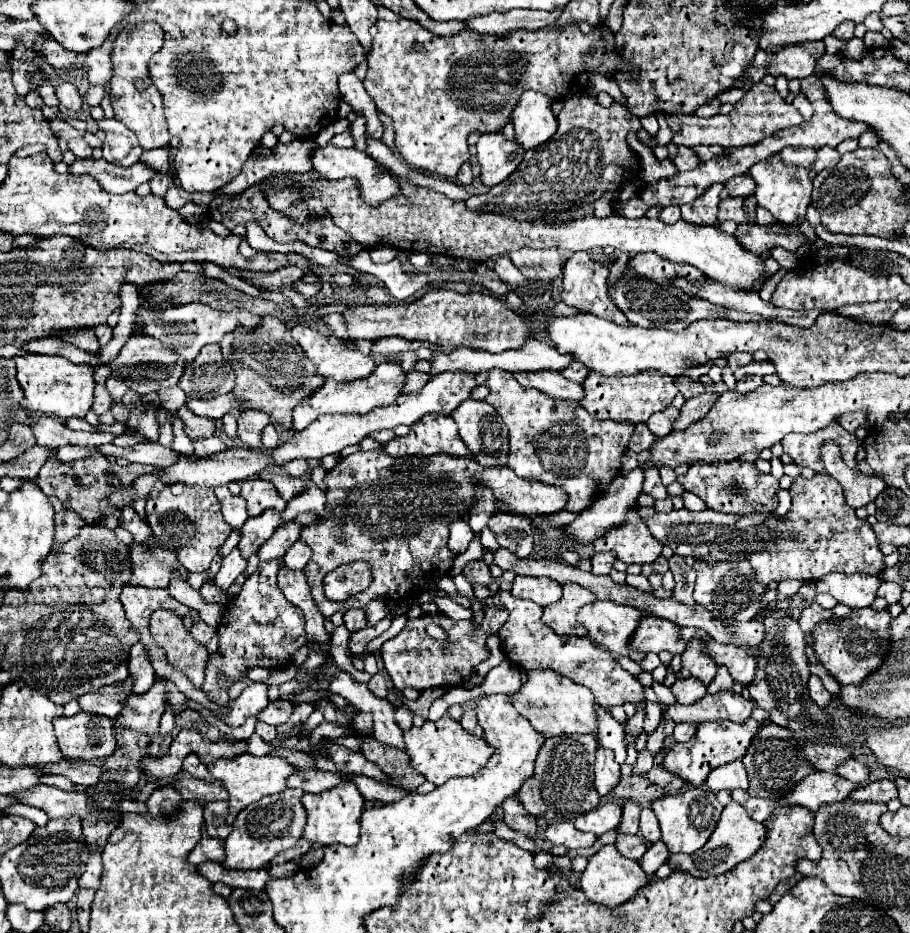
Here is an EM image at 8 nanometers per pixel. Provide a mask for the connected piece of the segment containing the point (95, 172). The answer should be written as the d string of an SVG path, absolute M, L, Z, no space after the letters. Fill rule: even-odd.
M85 158L85 160L75 160L69 168L71 174L89 174L95 176L95 180L99 180L99 184L111 192L111 194L127 194L137 190L139 184L149 182L155 174L155 170L143 162L137 162L133 166L117 166L111 164L107 160L93 160L93 158Z

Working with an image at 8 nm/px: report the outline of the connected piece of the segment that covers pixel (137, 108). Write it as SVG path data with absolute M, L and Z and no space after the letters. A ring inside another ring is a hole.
M147 22L147 24L133 24L127 26L119 32L119 36L115 38L115 50L113 50L113 68L115 74L111 78L111 104L115 110L115 118L119 122L123 122L129 130L133 130L139 138L139 144L143 150L149 148L159 148L159 146L169 146L169 132L167 132L167 124L165 124L165 116L163 116L163 102L161 102L161 94L159 90L151 84L149 74L147 74L147 62L149 58L163 46L163 30L159 24L155 22ZM135 80L143 80L145 88L139 90L135 86Z

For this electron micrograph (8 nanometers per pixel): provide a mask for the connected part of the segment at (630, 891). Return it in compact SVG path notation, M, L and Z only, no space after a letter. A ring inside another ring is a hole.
M605 844L597 854L593 854L589 858L589 864L587 864L585 872L581 874L581 890L585 892L585 896L591 902L607 906L607 908L617 908L617 906L625 904L647 882L649 882L649 878L643 872L641 864L635 862L635 860L625 858L623 854L619 854L619 850L613 844Z

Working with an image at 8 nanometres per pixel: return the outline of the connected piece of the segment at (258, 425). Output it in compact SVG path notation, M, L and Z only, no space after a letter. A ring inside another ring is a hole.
M243 410L237 420L237 440L247 446L261 446L261 432L269 422L269 416L259 410Z

